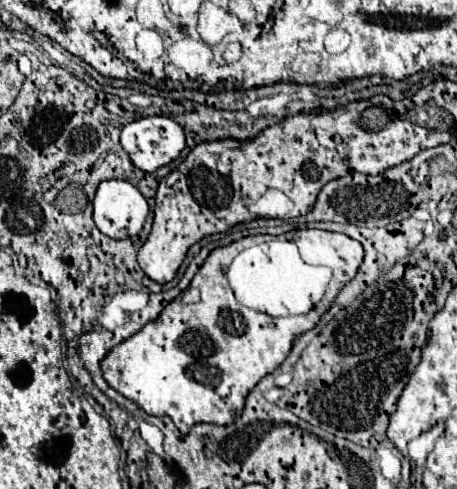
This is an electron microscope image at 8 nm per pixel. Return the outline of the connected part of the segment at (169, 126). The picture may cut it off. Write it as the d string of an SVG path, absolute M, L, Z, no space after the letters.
M153 115L153 117L141 117L133 123L127 123L121 131L121 145L129 153L133 165L137 169L151 173L179 157L179 153L185 149L185 135L183 135L181 125L175 123L173 119Z

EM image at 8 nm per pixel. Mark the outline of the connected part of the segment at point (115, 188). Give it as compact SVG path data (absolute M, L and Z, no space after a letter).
M109 179L109 181L99 183L95 199L93 199L93 221L101 233L116 240L136 236L143 229L147 213L149 213L149 205L145 197L129 181Z

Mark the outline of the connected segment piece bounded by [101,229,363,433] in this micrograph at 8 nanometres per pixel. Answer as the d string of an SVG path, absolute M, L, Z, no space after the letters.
M297 229L287 237L297 243L305 263L325 265L333 271L327 293L309 313L271 317L237 301L227 281L227 269L243 249L267 241L267 235L243 237L209 253L191 281L191 287L201 293L197 303L185 305L179 297L173 299L157 319L115 345L101 359L101 371L109 387L131 399L147 415L169 415L181 433L187 433L195 423L229 425L243 411L249 391L263 375L285 361L295 335L309 331L319 321L333 303L339 285L351 281L363 261L359 241L343 233Z

